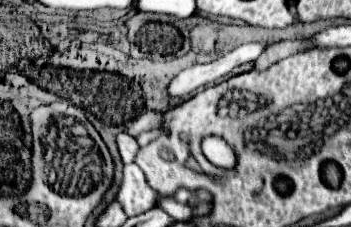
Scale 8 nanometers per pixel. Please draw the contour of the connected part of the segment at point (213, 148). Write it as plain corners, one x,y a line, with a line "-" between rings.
206,137
202,141
202,151
218,167
228,169
228,167
234,167
234,163
236,163
234,151
220,137

